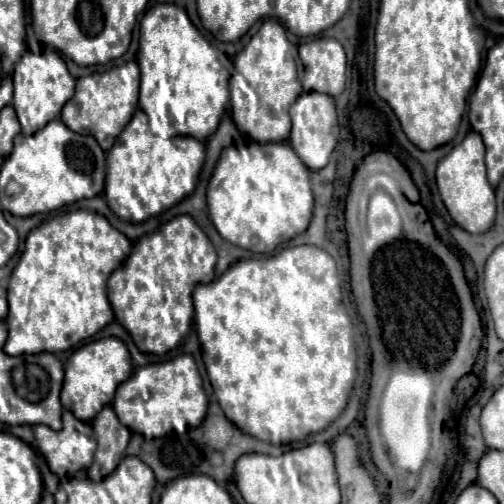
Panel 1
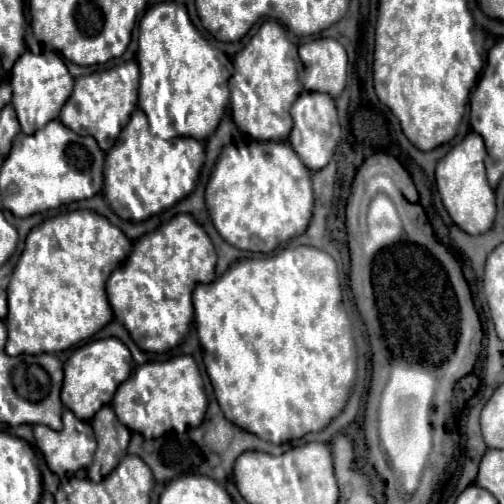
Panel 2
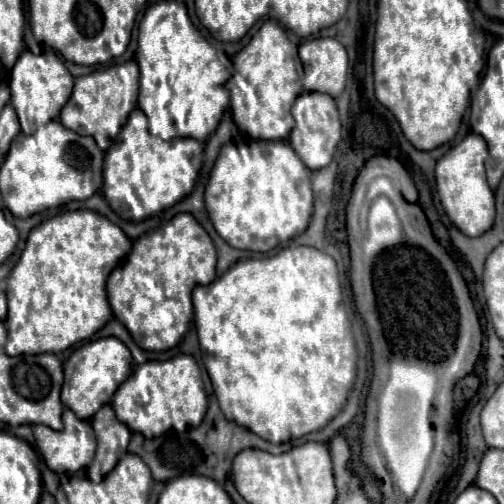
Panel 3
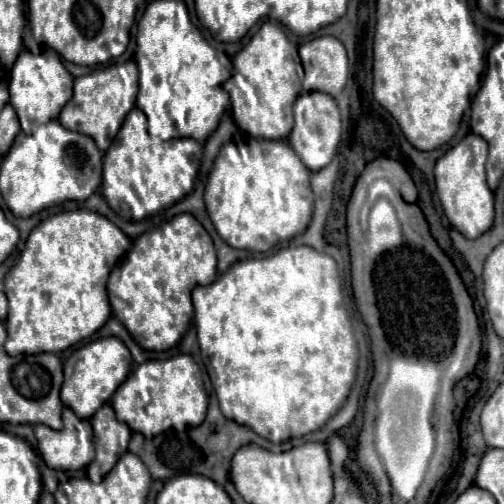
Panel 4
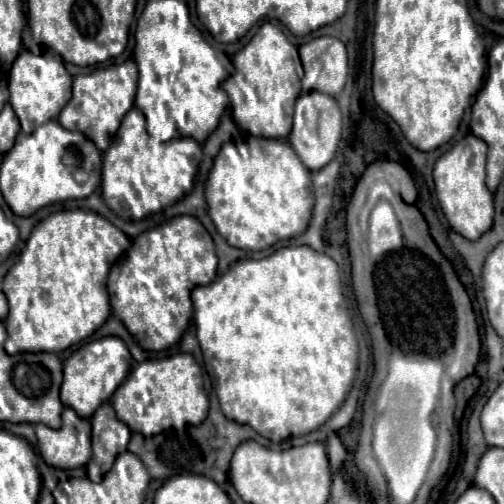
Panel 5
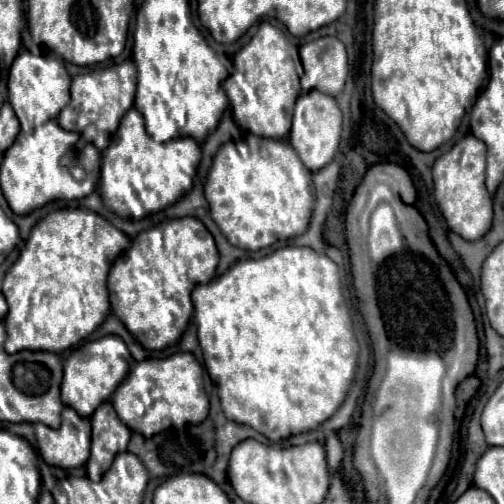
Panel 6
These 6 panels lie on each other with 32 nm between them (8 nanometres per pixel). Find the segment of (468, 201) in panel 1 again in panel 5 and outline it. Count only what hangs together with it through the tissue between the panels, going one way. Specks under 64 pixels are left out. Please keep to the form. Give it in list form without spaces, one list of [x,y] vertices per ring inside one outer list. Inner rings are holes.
[[[468,134],[452,150],[442,154],[434,164],[436,196],[448,224],[468,240],[478,240],[490,230],[494,218],[492,192],[486,188],[486,142],[474,134]]]

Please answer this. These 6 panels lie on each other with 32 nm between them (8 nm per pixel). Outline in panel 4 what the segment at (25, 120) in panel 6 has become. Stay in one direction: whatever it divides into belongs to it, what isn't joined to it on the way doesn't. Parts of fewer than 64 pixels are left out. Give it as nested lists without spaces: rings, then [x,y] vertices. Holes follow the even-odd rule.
[[[24,50],[10,72],[10,104],[14,106],[22,130],[28,130],[34,124],[46,124],[56,120],[62,106],[72,98],[72,76],[64,68],[60,56],[52,50],[40,55]]]

